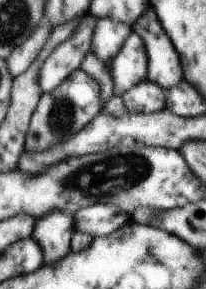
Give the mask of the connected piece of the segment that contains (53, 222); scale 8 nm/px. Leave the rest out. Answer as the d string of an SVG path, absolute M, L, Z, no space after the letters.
M51 212L39 218L34 225L32 238L41 246L44 265L50 266L63 259L71 247L75 217L67 212Z

